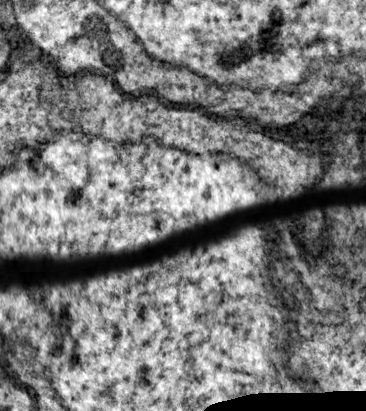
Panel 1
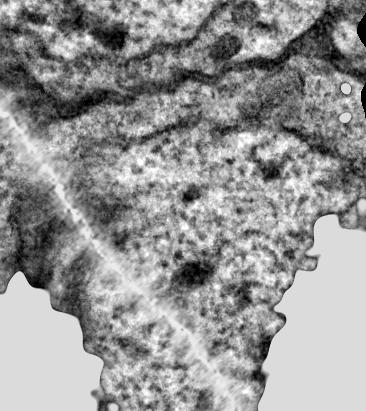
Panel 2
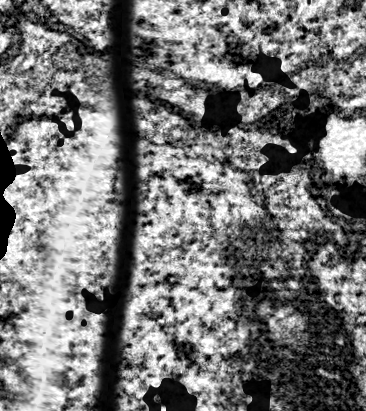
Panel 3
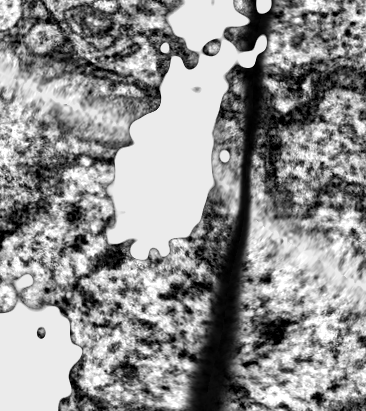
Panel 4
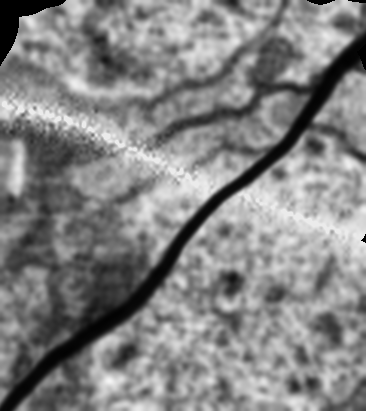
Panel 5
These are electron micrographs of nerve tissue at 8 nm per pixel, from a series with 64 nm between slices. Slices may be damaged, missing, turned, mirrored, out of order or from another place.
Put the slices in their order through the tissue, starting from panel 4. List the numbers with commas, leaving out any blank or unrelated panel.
4, 2, 1, 5, 3

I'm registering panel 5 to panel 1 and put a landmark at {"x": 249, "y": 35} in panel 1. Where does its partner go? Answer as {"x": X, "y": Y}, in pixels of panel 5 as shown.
{"x": 117, "y": 43}

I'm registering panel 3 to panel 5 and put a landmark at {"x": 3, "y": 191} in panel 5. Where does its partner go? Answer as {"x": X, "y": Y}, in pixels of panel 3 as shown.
{"x": 352, "y": 168}

